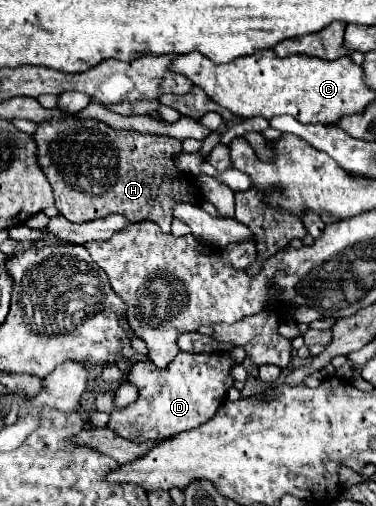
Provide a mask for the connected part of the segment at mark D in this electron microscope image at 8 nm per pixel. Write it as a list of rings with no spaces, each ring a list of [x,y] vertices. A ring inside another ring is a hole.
[[[180,352],[164,370],[158,370],[150,360],[138,360],[132,364],[126,380],[138,388],[138,400],[124,408],[114,406],[114,392],[100,392],[96,396],[96,408],[110,414],[108,428],[118,436],[132,442],[156,442],[176,436],[184,430],[198,428],[208,422],[232,388],[234,378],[230,370],[236,362],[228,352],[212,354],[188,354]]]

